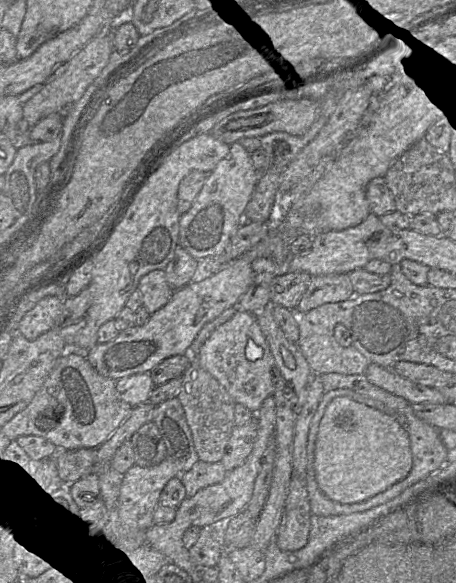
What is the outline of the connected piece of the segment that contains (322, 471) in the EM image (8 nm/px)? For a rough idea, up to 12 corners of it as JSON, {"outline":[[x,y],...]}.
{"outline":[[347,396],[321,418],[314,476],[354,504],[402,480],[409,436]]}

